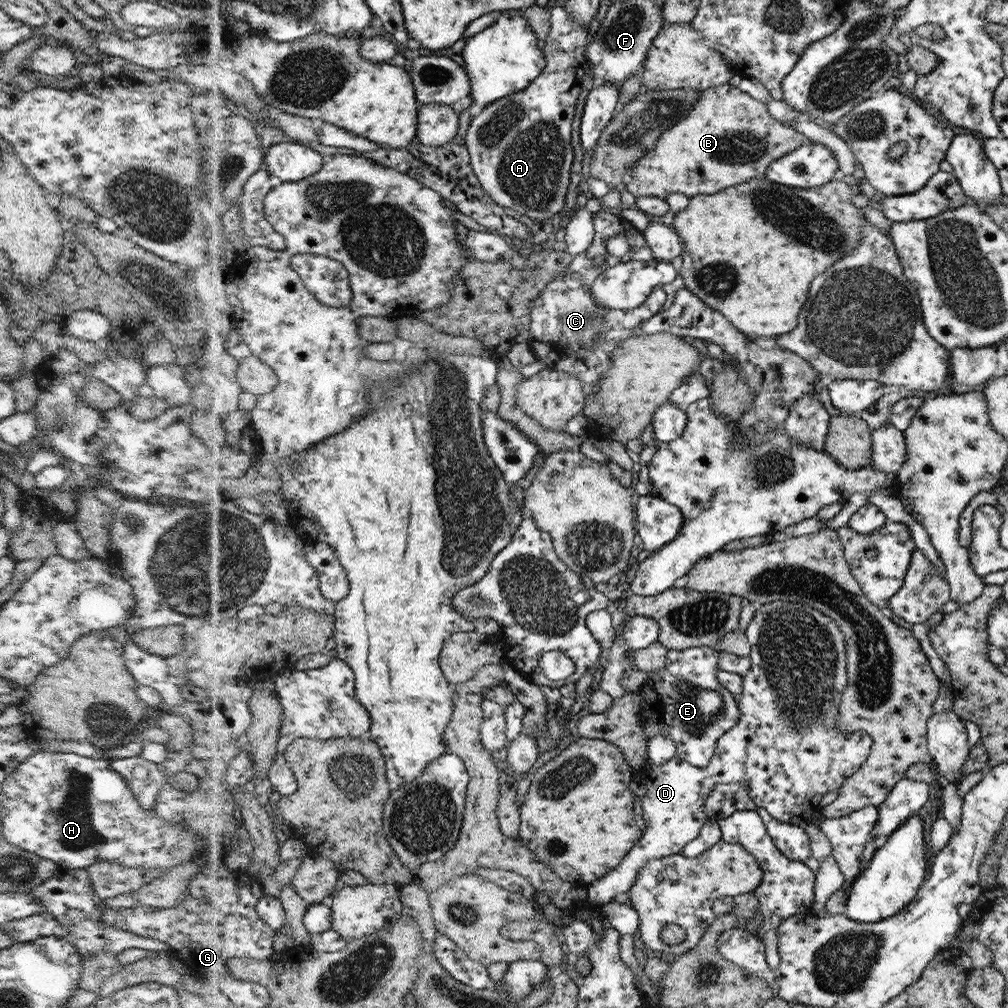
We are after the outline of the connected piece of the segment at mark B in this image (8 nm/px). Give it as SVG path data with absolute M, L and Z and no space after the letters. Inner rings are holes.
M729 83L705 88L699 96L694 108L690 109L681 121L668 127L658 137L655 147L633 164L632 178L627 180L627 190L635 198L655 196L666 199L672 192L680 192L691 198L696 195L720 193L730 186L763 176L774 161L805 144L813 144L813 141L796 129L788 130L784 124L778 124L768 114L766 104L754 100L750 94Z

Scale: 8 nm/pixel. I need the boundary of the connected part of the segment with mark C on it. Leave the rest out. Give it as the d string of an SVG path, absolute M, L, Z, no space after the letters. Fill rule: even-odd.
M619 211L594 212L593 227L595 235L584 254L575 255L572 262L552 282L549 282L532 302L530 340L527 342L530 344L530 350L536 353L536 363L544 364L544 370L560 370L560 372L576 374L578 380L582 382L586 396L599 391L602 376L612 366L609 356L620 346L620 342L637 337L636 328L640 328L644 321L650 320L652 316L660 314L664 303L667 302L666 293L655 289L641 306L634 309L617 311L594 307L590 293L591 284L601 272L610 268L610 256L605 245L608 238L618 233L627 236L631 248L622 258L624 263L627 260L653 260L654 256L643 231L633 227L619 214ZM595 256L605 258L602 265L597 267L593 265L591 260Z

